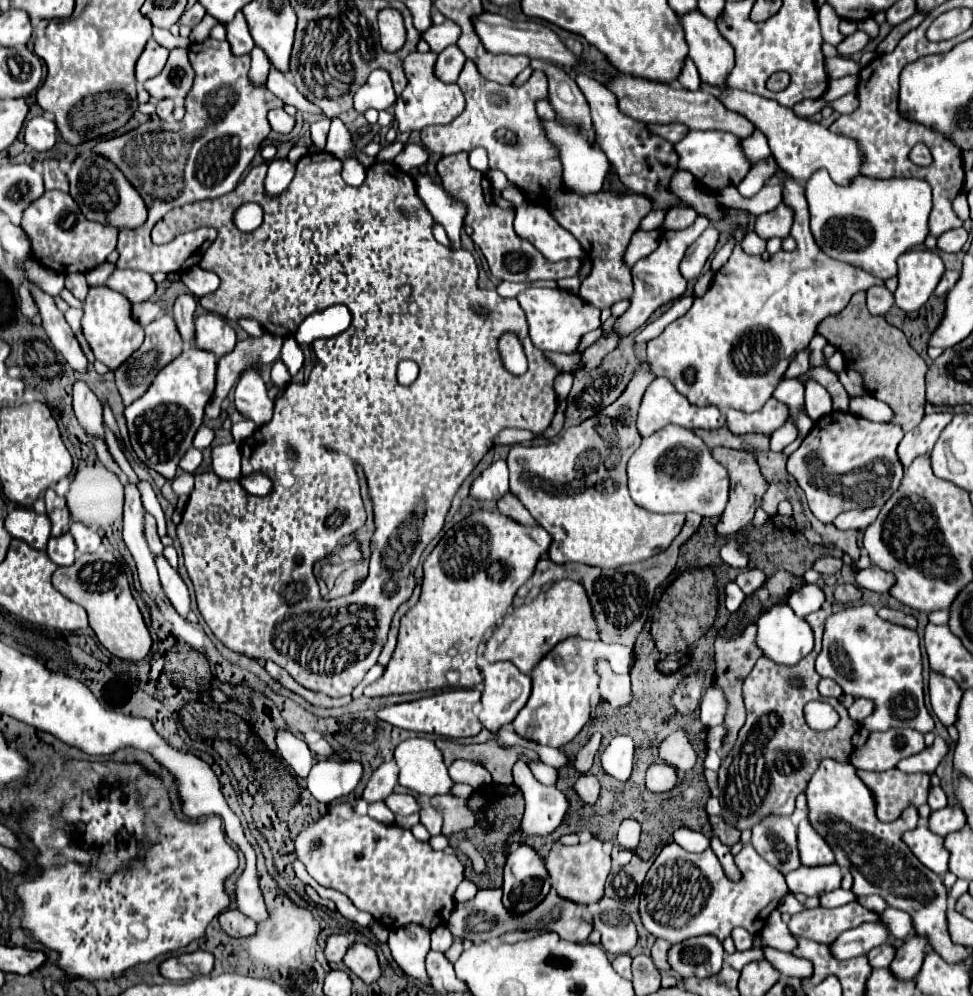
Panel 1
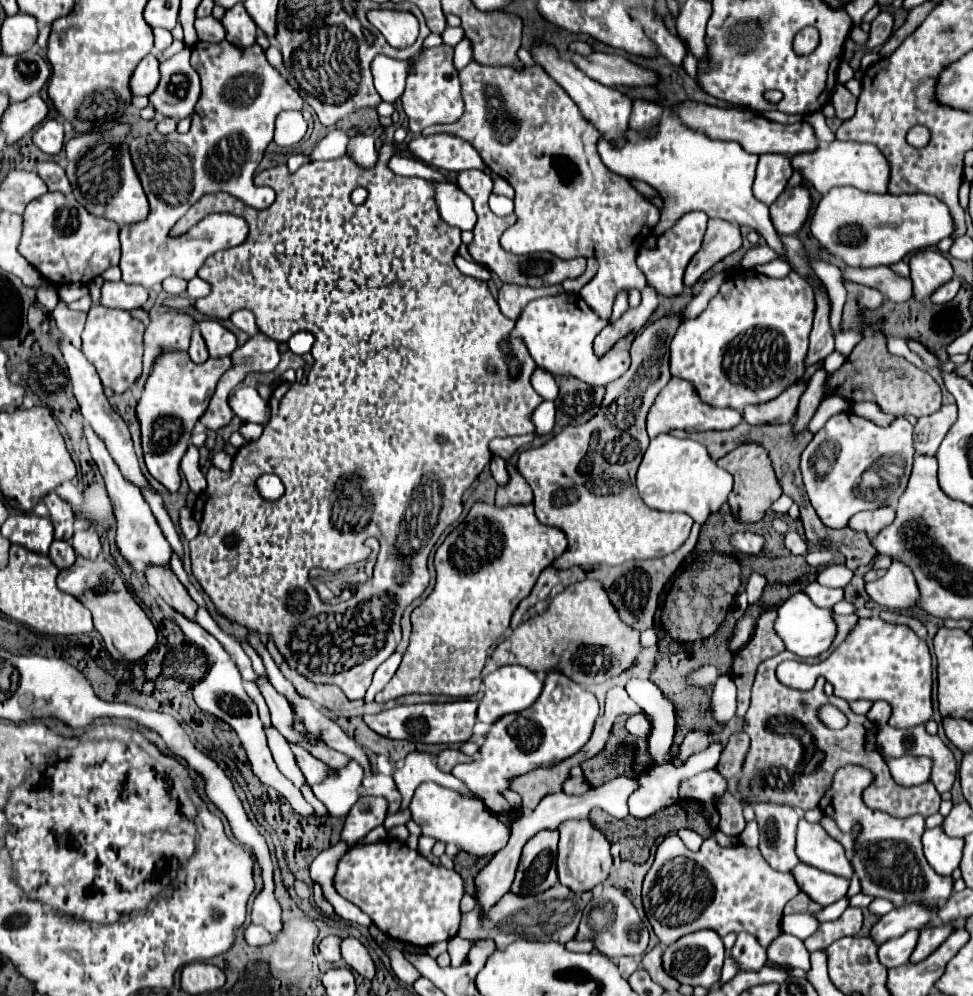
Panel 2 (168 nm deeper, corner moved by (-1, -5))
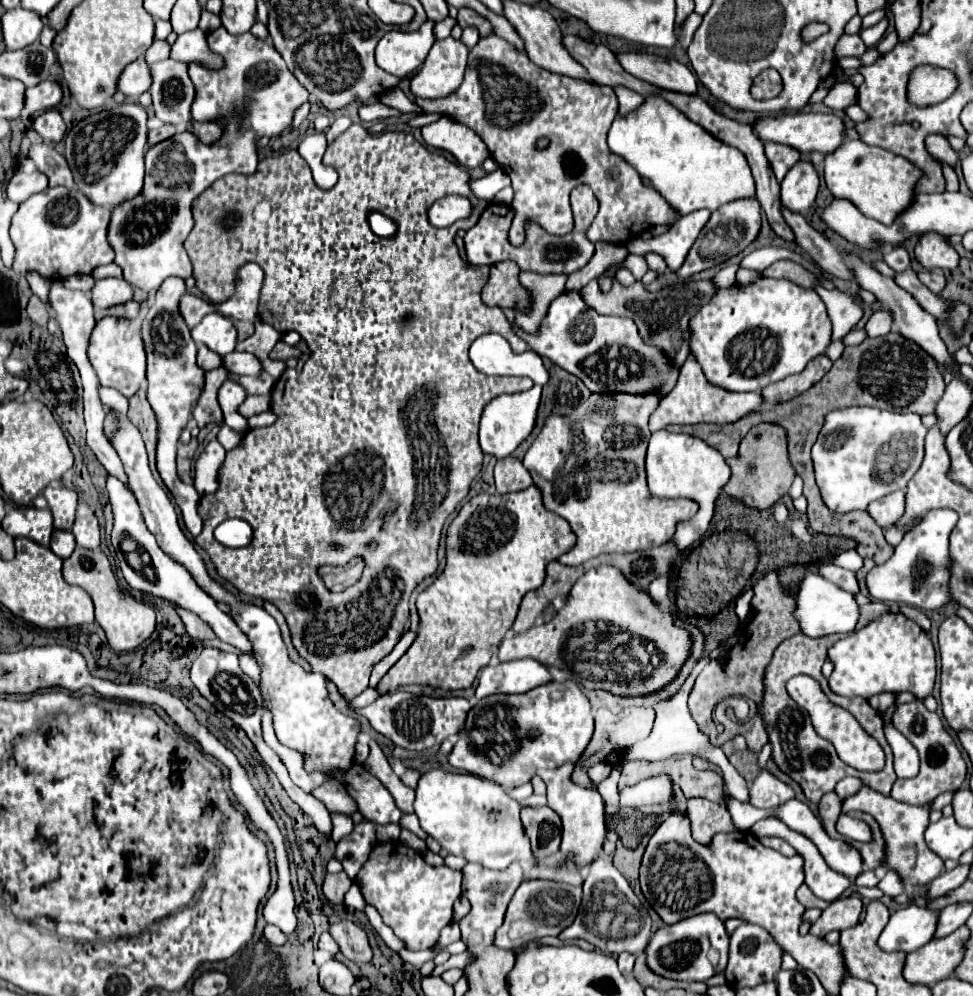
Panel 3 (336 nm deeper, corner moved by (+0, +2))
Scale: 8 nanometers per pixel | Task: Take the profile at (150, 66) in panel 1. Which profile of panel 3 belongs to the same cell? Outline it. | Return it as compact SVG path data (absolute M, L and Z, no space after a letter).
M144 57L130 63L118 79L118 91L126 93L128 97L140 97L144 91L150 89L150 85L152 85L152 75Z

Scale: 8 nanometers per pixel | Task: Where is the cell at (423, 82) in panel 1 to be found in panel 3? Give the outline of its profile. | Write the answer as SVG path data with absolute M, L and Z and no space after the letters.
M452 37L436 39L424 65L410 79L410 93L420 99L442 99L456 93L464 77L466 59L468 49L460 41Z

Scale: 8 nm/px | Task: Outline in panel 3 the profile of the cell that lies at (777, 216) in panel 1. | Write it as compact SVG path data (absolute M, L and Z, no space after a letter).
M800 159L788 171L788 175L784 177L780 185L782 185L782 191L780 191L782 205L792 213L804 215L814 205L814 199L820 187L820 179L812 163L808 163L806 159Z

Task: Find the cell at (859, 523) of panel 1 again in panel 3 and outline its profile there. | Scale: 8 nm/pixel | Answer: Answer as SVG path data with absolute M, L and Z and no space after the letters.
M894 491L882 499L872 501L866 511L880 527L894 525L904 513L904 491Z

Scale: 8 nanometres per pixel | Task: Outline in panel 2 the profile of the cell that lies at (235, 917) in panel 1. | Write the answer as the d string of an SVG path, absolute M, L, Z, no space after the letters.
M251 924L247 930L245 930L245 940L249 946L265 946L265 944L271 944L273 942L273 934L269 934L265 928L261 926L255 926Z

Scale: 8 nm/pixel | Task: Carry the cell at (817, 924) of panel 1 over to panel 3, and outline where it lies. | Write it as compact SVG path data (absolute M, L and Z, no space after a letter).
M848 897L842 901L832 901L820 915L820 919L810 927L810 935L824 937L830 931L844 931L860 921L862 901L858 897Z

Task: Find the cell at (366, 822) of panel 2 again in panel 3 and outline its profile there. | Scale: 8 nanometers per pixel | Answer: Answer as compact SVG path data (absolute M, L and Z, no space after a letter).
M362 819L360 823L354 825L354 831L346 837L342 837L336 843L336 857L344 865L344 871L352 879L358 871L360 865L368 859L368 853L372 851L372 845L376 845L376 825L368 819Z

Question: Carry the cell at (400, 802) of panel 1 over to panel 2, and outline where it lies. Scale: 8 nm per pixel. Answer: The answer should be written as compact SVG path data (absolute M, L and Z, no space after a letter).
M427 782L421 784L409 804L413 820L419 824L421 832L425 836L435 838L437 842L445 844L455 844L461 852L467 852L475 858L485 858L485 856L495 856L505 848L511 836L511 828L503 824L487 806L481 798L475 796L465 796L459 792L453 792L449 788L443 788L439 784Z

